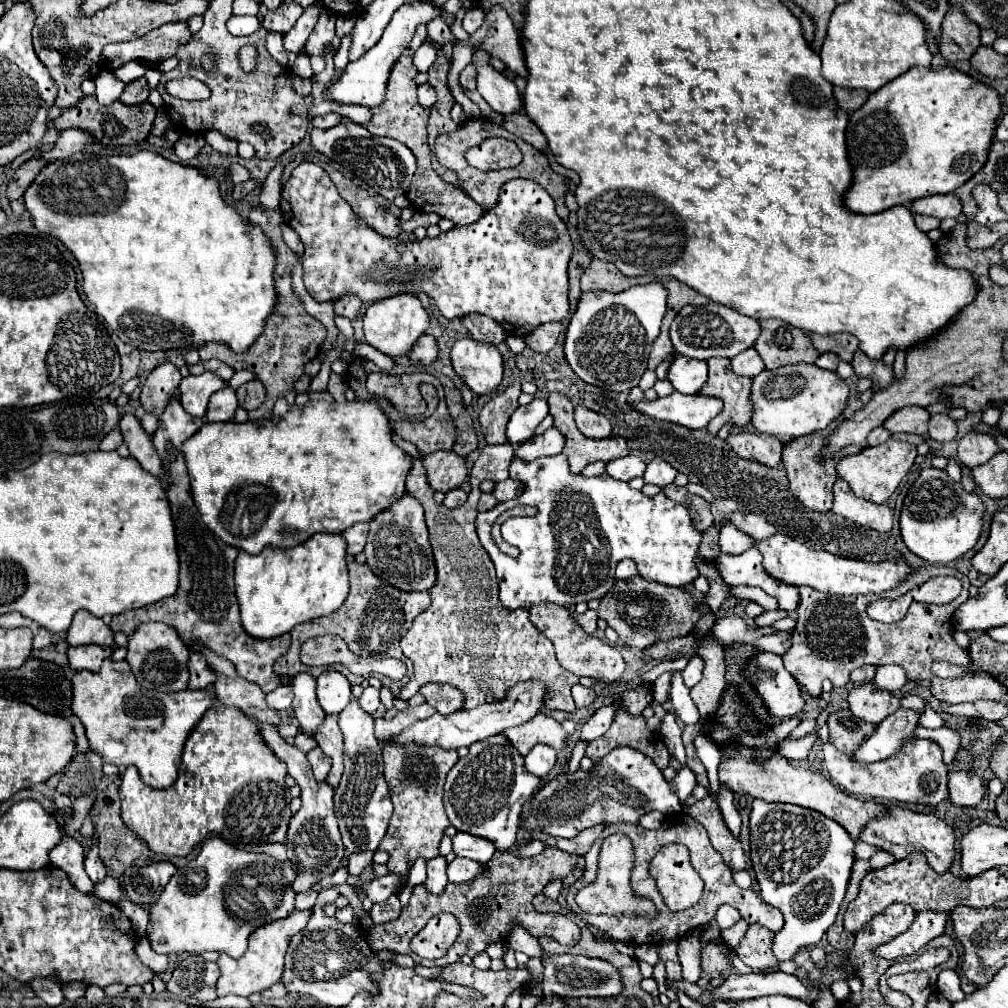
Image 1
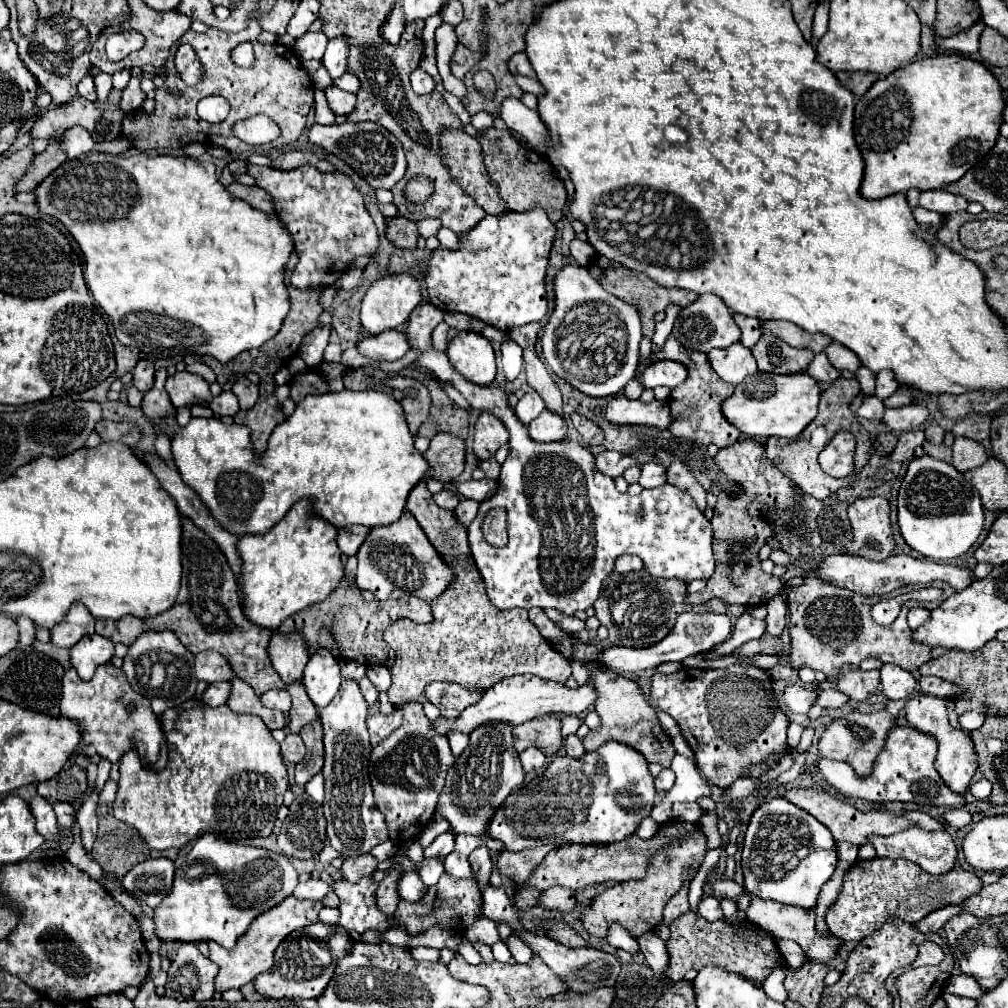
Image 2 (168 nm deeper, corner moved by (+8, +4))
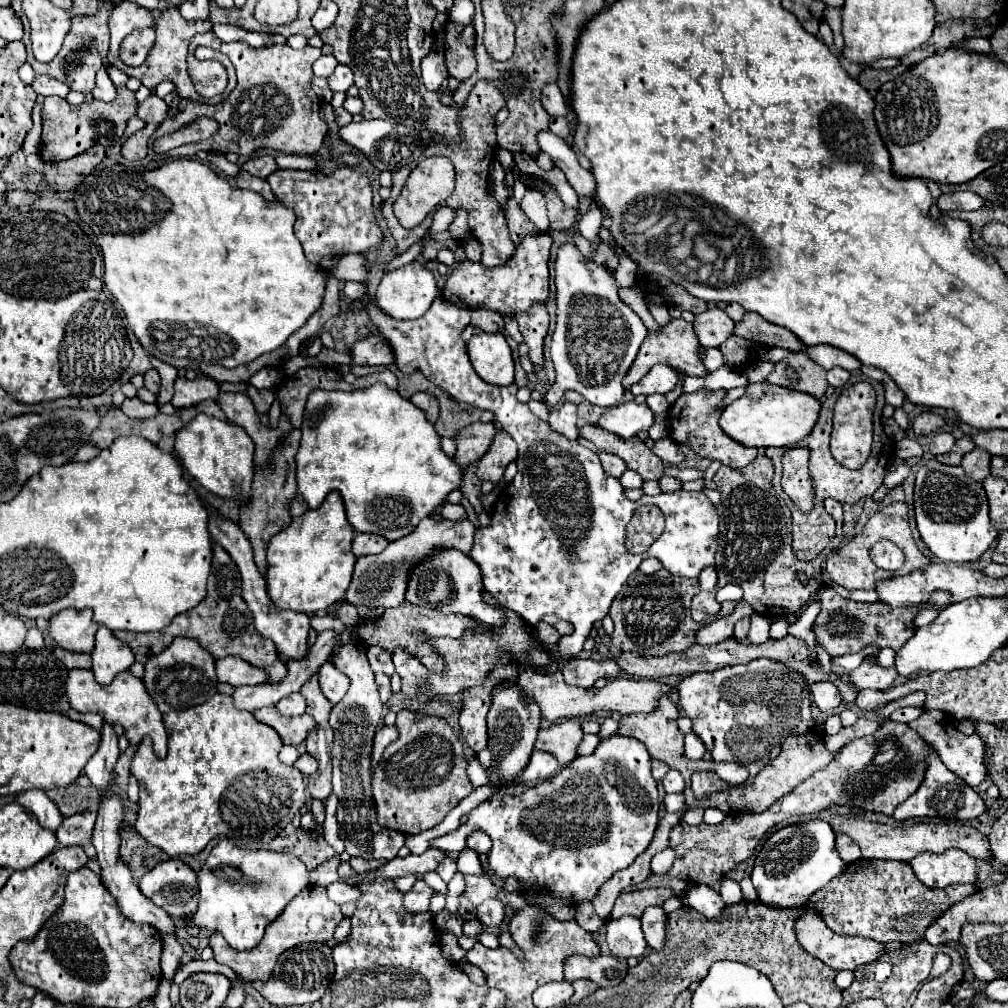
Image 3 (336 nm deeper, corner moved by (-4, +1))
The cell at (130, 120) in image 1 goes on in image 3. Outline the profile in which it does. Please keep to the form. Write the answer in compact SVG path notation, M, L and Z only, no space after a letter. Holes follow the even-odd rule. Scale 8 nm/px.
M126 86L118 88L118 94L112 102L102 102L96 98L88 98L78 106L68 104L66 98L48 96L42 104L42 142L40 142L40 158L48 164L74 158L88 150L94 144L102 144L104 148L112 146L126 130L126 122L136 114L136 96Z

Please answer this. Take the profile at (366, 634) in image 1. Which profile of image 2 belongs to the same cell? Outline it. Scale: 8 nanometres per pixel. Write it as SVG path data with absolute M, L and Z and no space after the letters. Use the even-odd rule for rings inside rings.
M342 577L340 585L328 599L308 607L308 611L302 611L300 615L292 615L292 619L286 619L278 627L278 633L298 633L306 643L308 657L312 657L320 649L328 649L340 661L392 667L394 651L388 647L388 643L384 643L384 629L402 617L418 623L428 623L432 621L432 611L430 605L422 599L416 599L416 595L406 595L400 601L366 601L354 579Z

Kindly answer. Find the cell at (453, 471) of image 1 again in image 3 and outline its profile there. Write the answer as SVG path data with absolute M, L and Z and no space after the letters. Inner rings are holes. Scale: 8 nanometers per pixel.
M476 422L466 426L464 430L460 430L460 434L456 436L456 462L460 466L468 466L476 460L480 460L480 456L486 454L486 450L492 444L492 438L496 434L494 424L486 424L486 422Z

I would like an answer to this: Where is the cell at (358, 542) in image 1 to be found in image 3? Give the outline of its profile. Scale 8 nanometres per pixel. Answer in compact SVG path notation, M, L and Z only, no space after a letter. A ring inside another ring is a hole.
M358 532L352 542L352 552L356 556L366 556L366 554L380 554L388 546L388 540L378 536L378 534L362 534Z

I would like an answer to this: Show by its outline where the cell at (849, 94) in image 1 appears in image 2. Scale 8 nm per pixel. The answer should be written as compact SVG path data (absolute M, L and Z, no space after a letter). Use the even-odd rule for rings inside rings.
M838 73L836 79L848 89L852 91L856 97L862 97L870 87L872 83L878 79L878 75L872 75L872 73Z

